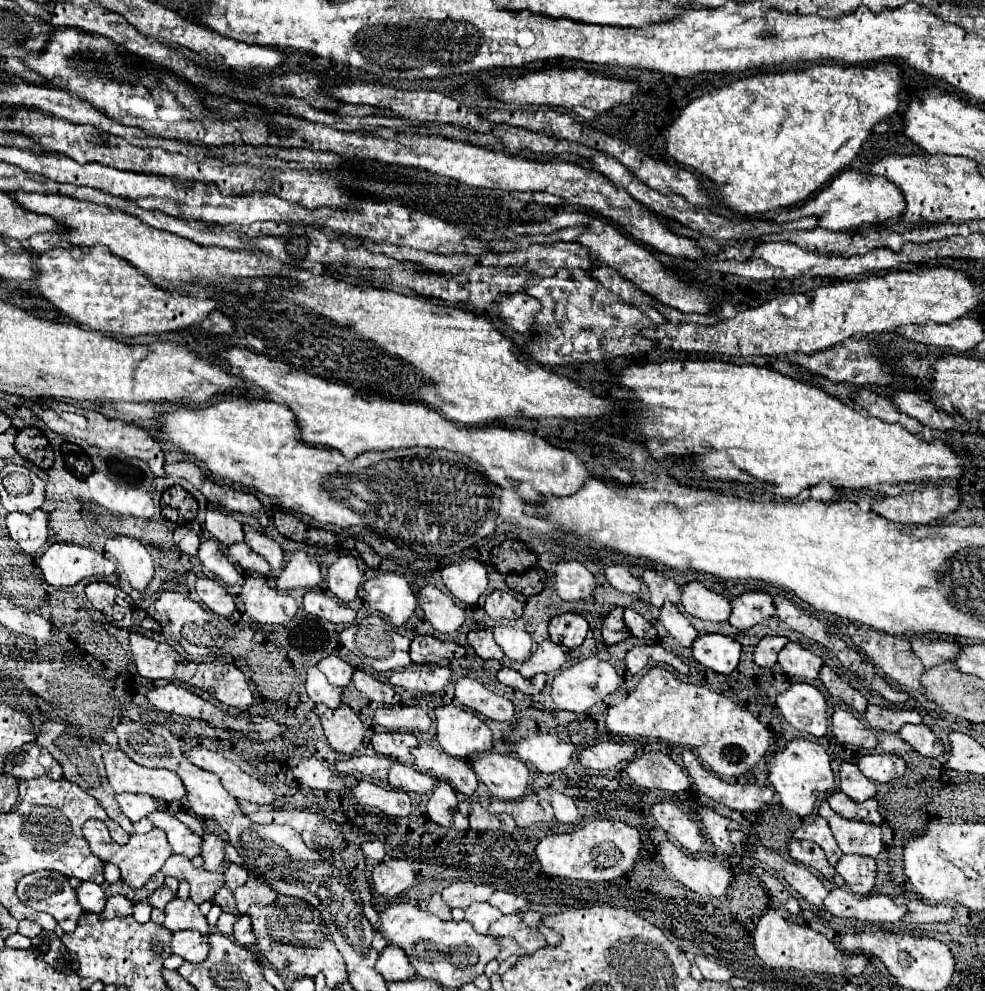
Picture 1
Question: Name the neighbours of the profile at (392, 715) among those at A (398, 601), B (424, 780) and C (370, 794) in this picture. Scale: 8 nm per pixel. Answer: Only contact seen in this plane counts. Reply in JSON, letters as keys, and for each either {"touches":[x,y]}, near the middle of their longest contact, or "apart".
{"A":"apart","B":"apart","C":"apart"}

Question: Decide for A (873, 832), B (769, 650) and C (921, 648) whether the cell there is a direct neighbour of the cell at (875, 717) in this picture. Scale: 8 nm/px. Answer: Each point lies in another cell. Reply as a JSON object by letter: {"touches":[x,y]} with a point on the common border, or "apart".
{"A":"apart","B":"apart","C":"apart"}

